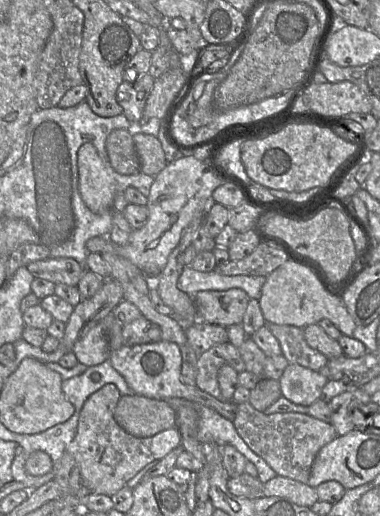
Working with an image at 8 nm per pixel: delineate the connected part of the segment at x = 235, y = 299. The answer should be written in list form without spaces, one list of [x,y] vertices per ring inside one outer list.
[[[239,288],[222,291],[204,290],[190,296],[200,319],[225,328],[242,324],[250,300],[247,293]]]

